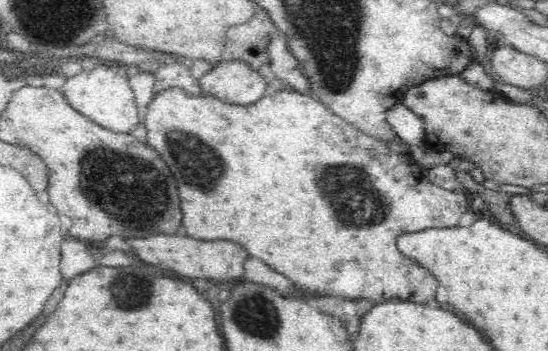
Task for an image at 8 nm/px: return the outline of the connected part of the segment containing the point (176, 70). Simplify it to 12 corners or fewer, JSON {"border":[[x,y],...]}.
{"border":[[183,60],[159,67],[155,92],[179,87],[202,95],[200,82]]}

